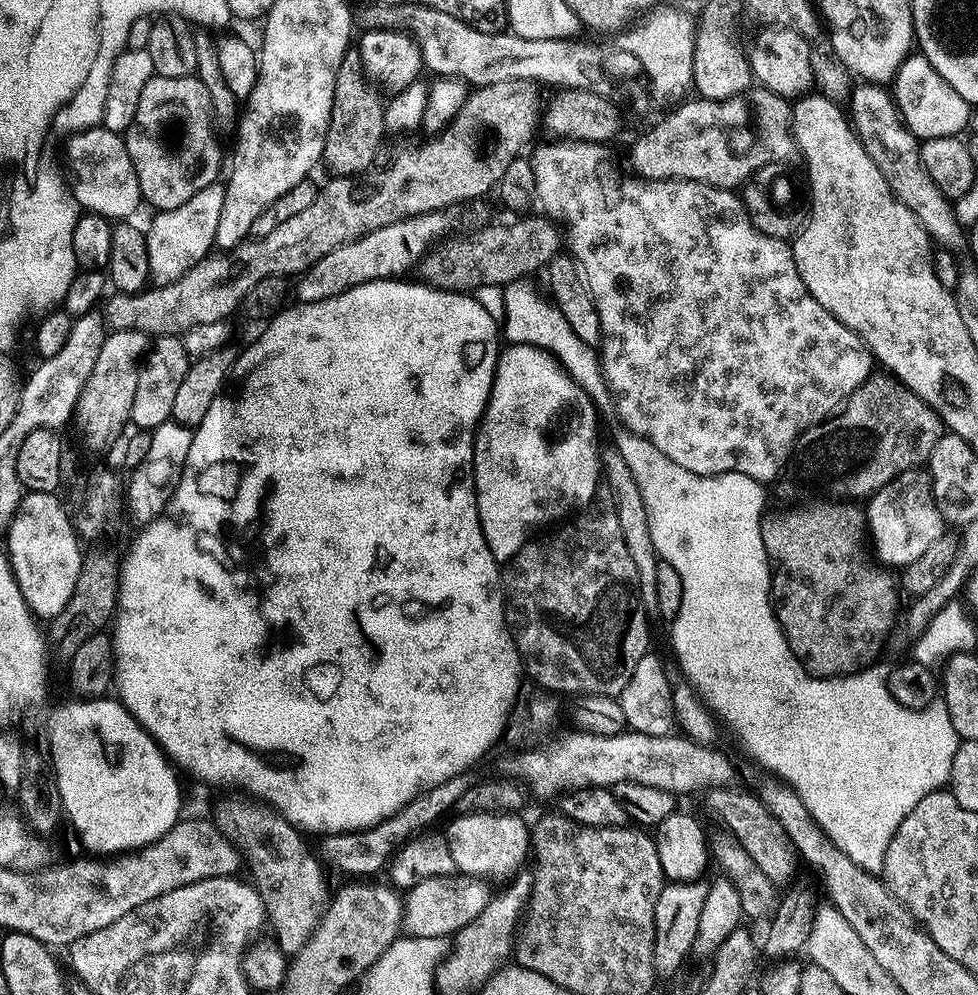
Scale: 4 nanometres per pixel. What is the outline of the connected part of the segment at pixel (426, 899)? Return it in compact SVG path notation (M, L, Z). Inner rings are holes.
M432 876L428 880L419 880L415 886L407 889L402 896L402 911L400 913L400 927L403 935L418 938L438 938L439 936L455 937L482 910L486 910L490 899L485 885L476 878L461 879L461 884L452 883L449 879Z

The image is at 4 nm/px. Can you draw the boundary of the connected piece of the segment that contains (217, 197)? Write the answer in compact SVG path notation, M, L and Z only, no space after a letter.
M217 182L206 186L206 190L198 190L198 194L182 202L182 206L155 213L152 225L146 228L146 250L150 258L148 278L155 287L161 288L170 282L178 282L178 278L182 278L186 270L202 262L213 251L223 197L224 184Z

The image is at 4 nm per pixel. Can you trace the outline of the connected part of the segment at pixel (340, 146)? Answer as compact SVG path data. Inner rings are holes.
M350 50L342 58L342 66L338 66L338 78L334 78L334 106L330 110L330 126L326 130L326 142L322 157L323 167L332 171L333 177L360 176L367 173L376 164L376 154L381 151L380 144L386 139L384 130L384 104L376 97L377 91L370 87L370 81L364 75L364 67L360 61L359 51Z

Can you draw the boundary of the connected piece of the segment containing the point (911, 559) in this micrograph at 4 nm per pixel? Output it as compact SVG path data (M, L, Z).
M913 466L872 493L866 504L866 526L874 541L875 553L877 550L885 565L907 566L922 558L922 553L946 532L944 515L940 513L940 505L932 493L931 475L923 467Z

